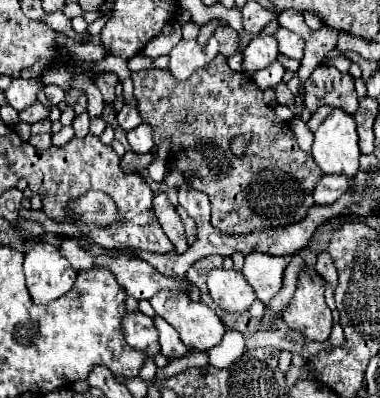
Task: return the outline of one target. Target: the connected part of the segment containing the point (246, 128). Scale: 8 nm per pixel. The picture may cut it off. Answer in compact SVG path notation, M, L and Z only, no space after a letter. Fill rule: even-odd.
M218 54L206 68L196 70L186 80L176 80L168 70L140 70L132 72L134 98L138 102L138 112L142 122L154 128L154 140L160 144L162 138L172 138L172 150L168 160L174 162L182 172L186 182L204 192L212 202L210 224L224 234L250 234L250 230L264 230L266 226L286 226L298 222L314 206L312 192L322 178L322 170L314 160L300 150L294 132L288 122L283 122L274 110L264 104L262 90L256 82L242 72L234 72L222 54ZM238 134L252 134L246 156L236 158L230 150L230 138Z

